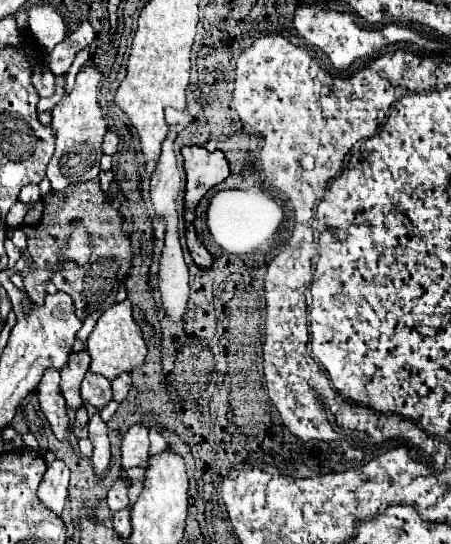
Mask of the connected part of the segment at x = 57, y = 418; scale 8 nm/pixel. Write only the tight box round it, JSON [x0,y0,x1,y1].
[35,368,69,440]

